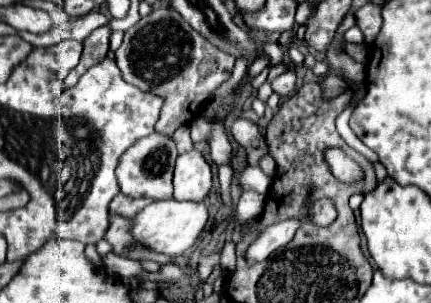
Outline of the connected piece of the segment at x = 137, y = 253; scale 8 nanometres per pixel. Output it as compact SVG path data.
M110 215L110 229L106 233L106 241L112 245L114 253L116 255L122 255L122 257L128 257L128 259L152 259L160 265L166 265L168 263L168 257L164 255L156 255L156 253L150 253L148 249L144 249L128 231L128 225L130 225L130 219L124 219L124 217L118 217L118 215Z

